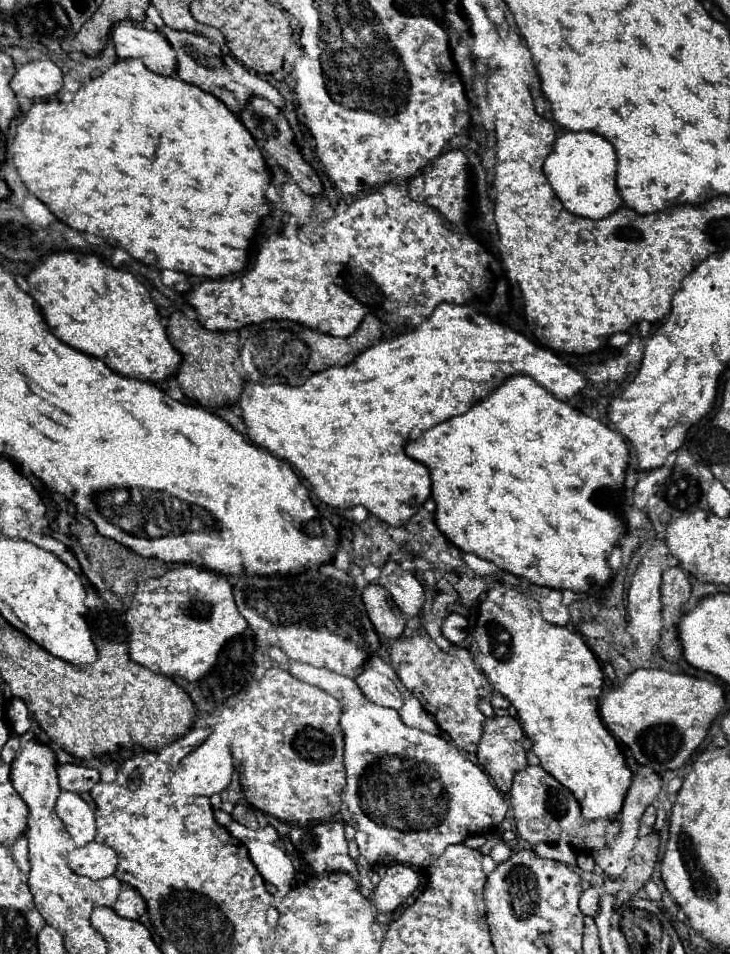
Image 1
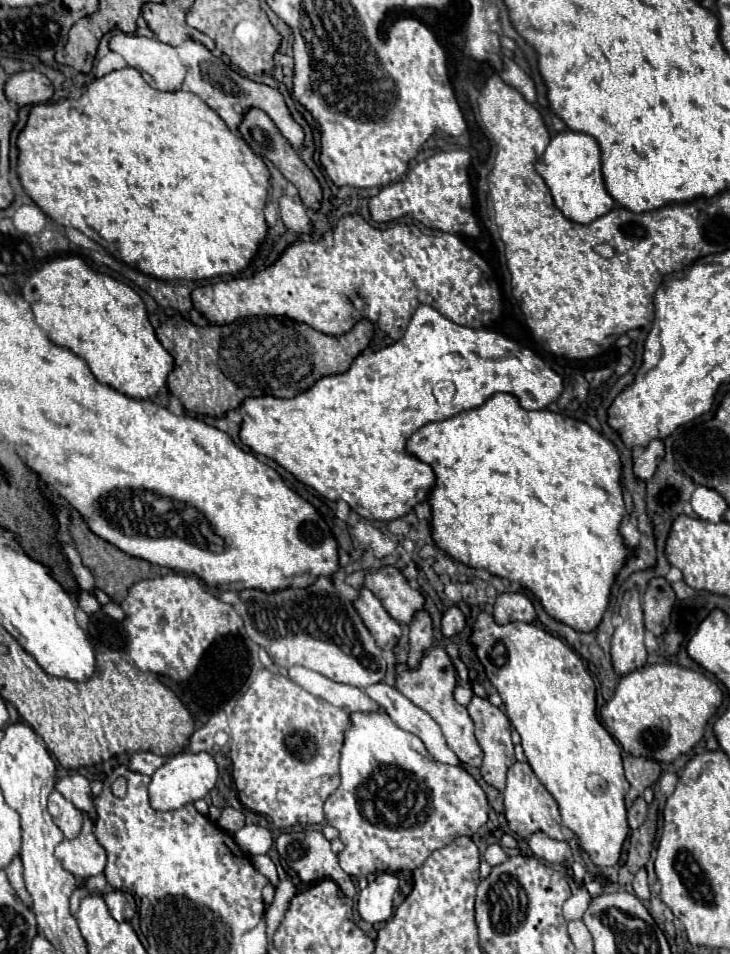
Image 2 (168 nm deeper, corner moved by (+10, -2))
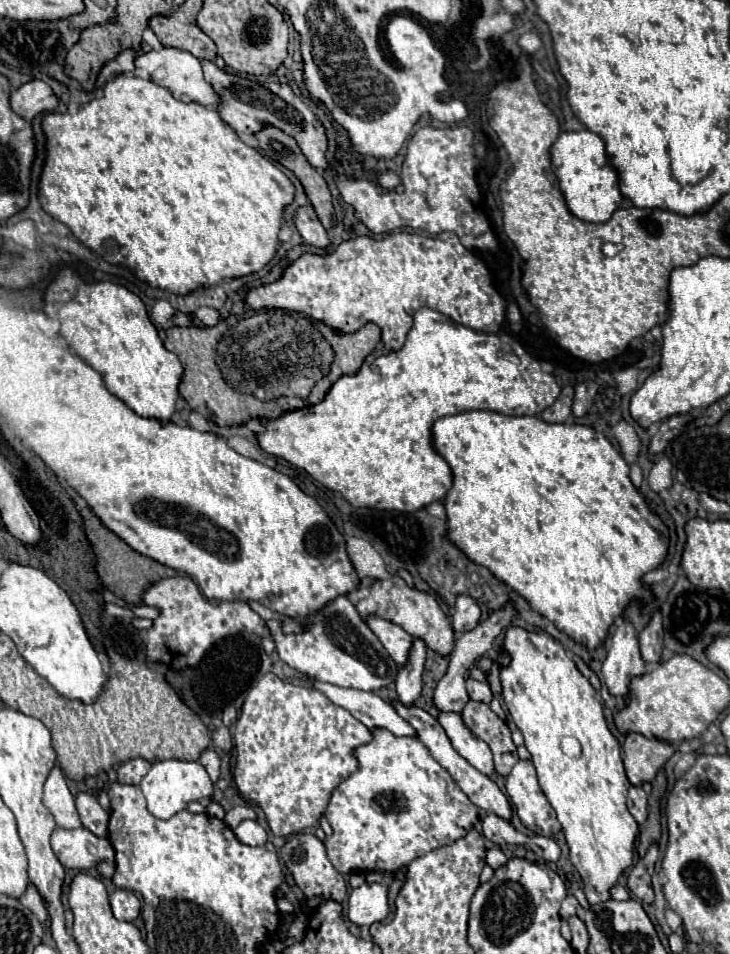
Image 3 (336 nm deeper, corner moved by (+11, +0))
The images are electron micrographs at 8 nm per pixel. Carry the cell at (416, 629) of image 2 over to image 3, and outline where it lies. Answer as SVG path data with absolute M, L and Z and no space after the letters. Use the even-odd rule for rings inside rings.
M414 639L414 647L410 651L410 659L408 659L408 663L404 667L400 667L400 673L396 677L398 701L402 705L406 705L406 707L414 705L414 701L420 697L424 659L426 659L426 645L424 645L424 641Z

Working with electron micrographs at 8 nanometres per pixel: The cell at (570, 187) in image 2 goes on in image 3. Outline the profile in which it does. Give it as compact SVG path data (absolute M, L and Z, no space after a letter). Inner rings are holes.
M588 129L560 133L550 153L552 153L552 169L560 181L560 189L568 203L568 209L578 219L588 223L606 223L612 217L612 213L622 207L624 197L618 187L618 173L610 165L606 145L596 133Z

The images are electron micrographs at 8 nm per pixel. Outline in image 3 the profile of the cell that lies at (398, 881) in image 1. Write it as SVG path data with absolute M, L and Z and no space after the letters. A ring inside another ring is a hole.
M364 883L352 889L348 897L348 919L362 927L382 921L388 915L388 889L380 883Z

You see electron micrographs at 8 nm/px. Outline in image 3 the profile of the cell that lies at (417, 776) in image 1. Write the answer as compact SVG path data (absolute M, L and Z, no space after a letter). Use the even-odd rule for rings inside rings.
M372 729L372 735L374 739L368 745L354 751L360 769L336 787L324 813L332 825L332 835L324 845L332 865L340 873L396 871L410 865L416 857L454 843L480 821L480 809L462 793L462 789L458 789L450 773L432 759L430 751L418 739L394 737L386 729Z

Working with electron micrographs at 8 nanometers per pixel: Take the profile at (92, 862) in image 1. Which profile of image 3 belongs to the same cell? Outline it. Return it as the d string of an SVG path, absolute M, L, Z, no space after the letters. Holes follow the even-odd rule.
M86 827L80 829L60 829L52 833L52 849L58 861L76 871L94 869L100 861L114 861L114 847L110 841L92 835Z

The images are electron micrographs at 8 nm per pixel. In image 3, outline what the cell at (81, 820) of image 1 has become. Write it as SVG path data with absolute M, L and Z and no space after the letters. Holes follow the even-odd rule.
M54 767L44 783L44 805L54 815L58 827L62 829L82 827L82 821L74 805L74 797L66 785L66 779L60 767Z

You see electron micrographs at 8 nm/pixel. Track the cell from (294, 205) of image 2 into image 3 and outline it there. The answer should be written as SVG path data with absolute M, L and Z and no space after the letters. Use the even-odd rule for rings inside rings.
M304 205L300 207L300 211L296 213L296 229L300 231L304 243L318 247L318 249L326 249L330 247L330 239L326 229L322 227L320 219L316 217L316 211L312 205Z

